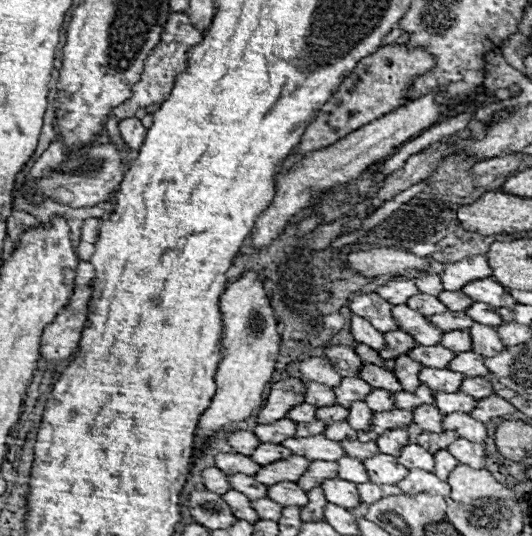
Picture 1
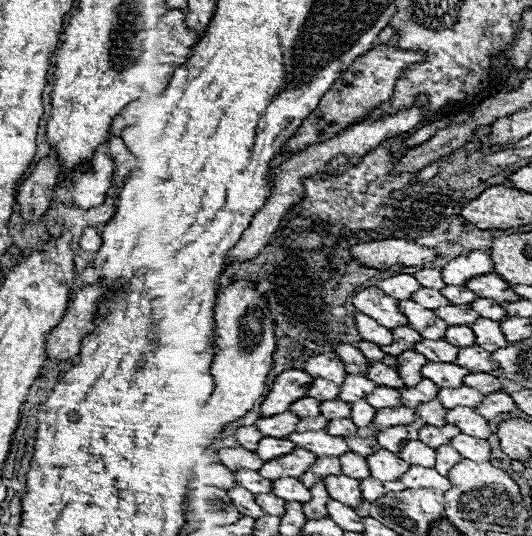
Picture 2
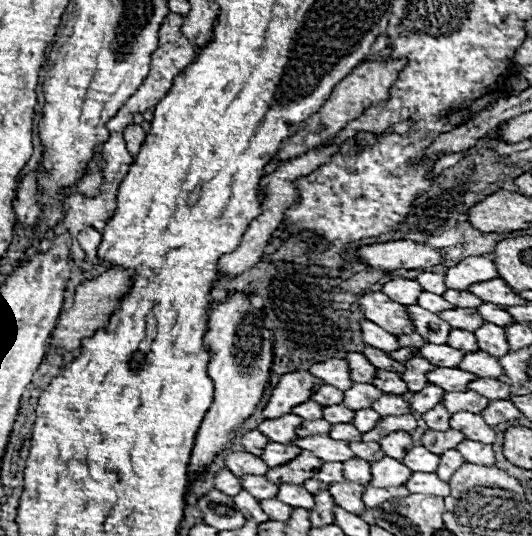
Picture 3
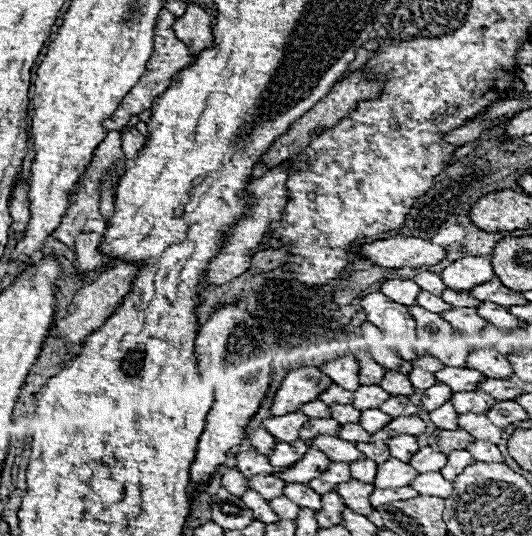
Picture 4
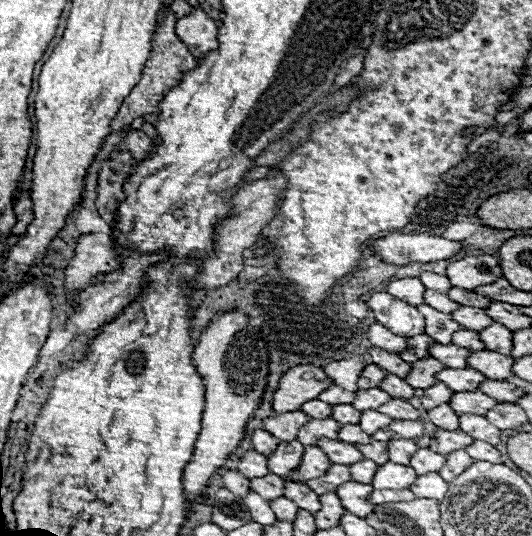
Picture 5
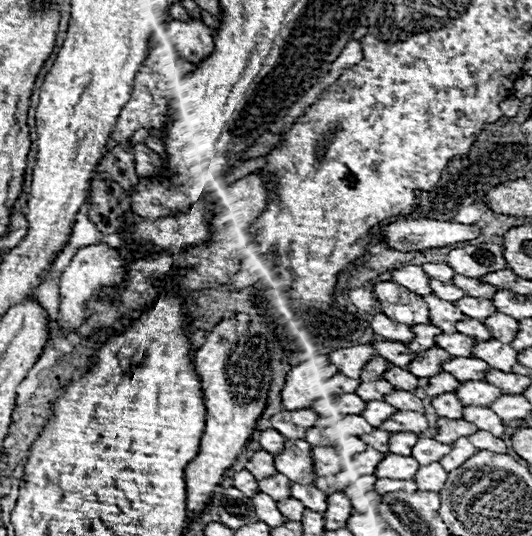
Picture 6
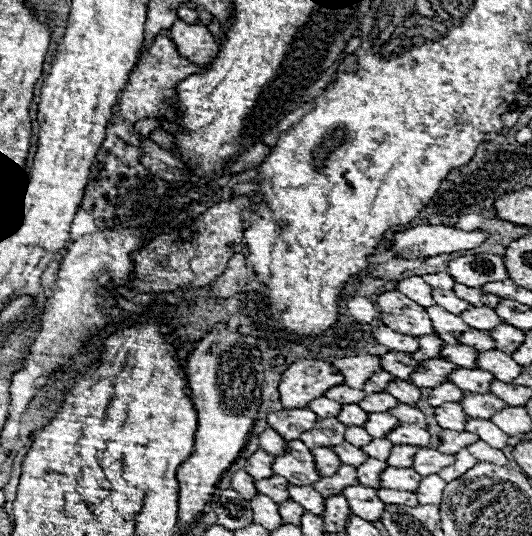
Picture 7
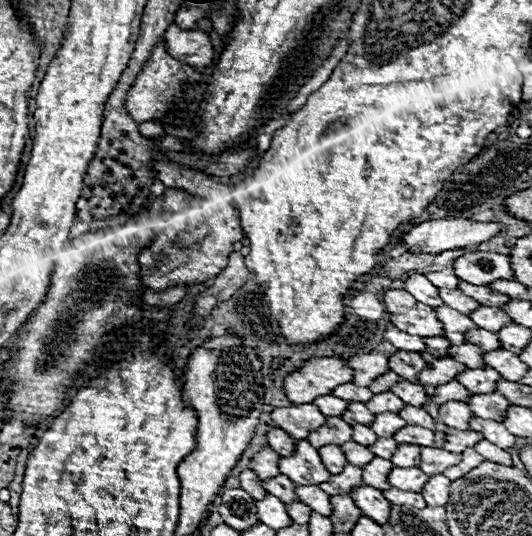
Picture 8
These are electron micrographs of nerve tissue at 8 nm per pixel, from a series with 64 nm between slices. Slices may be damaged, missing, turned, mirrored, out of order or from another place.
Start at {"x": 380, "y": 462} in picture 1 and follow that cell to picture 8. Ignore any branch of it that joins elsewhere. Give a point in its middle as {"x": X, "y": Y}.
{"x": 410, "y": 479}

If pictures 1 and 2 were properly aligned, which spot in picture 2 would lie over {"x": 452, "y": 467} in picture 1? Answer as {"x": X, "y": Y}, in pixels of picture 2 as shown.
{"x": 451, "y": 462}

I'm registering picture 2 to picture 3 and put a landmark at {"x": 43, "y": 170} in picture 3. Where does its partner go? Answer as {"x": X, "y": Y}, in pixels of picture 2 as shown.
{"x": 44, "y": 175}

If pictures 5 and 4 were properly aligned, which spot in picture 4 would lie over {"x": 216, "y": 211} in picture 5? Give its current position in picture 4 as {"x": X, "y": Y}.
{"x": 212, "y": 212}

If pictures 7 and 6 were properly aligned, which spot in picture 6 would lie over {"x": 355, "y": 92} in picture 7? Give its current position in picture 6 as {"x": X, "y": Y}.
{"x": 356, "y": 81}

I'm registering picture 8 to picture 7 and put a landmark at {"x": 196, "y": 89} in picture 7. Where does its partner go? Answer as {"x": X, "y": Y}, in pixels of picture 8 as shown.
{"x": 193, "y": 90}

